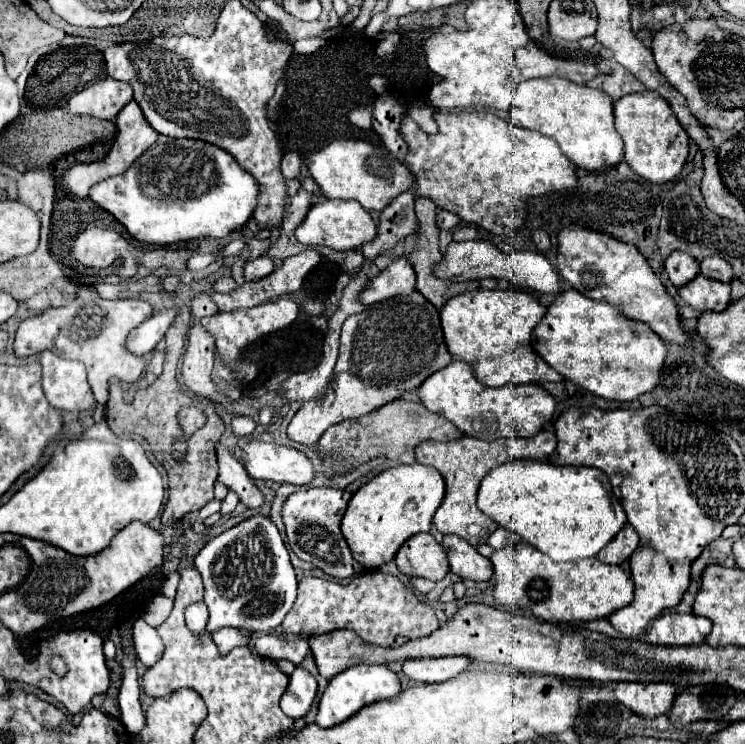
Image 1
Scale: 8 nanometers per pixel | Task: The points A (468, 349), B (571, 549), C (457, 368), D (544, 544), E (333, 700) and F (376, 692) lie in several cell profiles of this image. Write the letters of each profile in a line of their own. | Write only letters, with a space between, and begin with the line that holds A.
A
B D
C
E F

